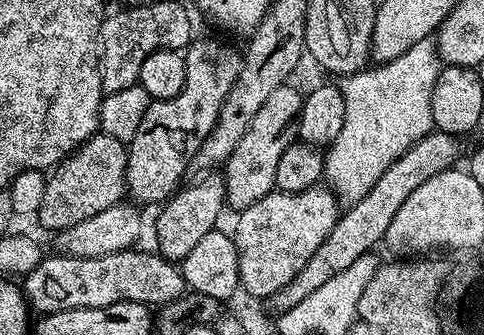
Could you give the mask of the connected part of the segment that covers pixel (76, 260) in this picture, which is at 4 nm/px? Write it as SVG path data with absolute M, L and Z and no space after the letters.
M141 247L115 251L111 255L98 257L66 257L64 255L42 256L39 267L24 274L23 292L25 300L32 312L37 315L54 313L55 311L71 311L87 307L107 307L111 303L130 301L143 303L150 307L160 307L179 299L187 291L187 286L180 268L174 262L161 256L156 251L144 253Z

